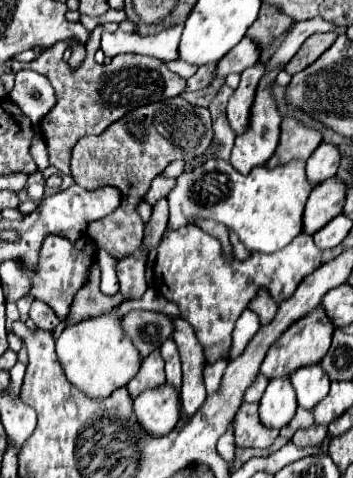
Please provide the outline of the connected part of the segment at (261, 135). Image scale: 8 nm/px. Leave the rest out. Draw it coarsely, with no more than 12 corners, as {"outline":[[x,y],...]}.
{"outline":[[277,70],[259,80],[251,126],[229,162],[249,174],[277,148],[281,116],[271,92]]}

